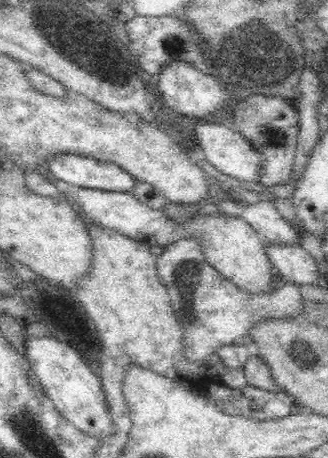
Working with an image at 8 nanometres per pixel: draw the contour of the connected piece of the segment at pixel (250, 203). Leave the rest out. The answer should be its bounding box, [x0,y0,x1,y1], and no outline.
[241,199,301,245]

